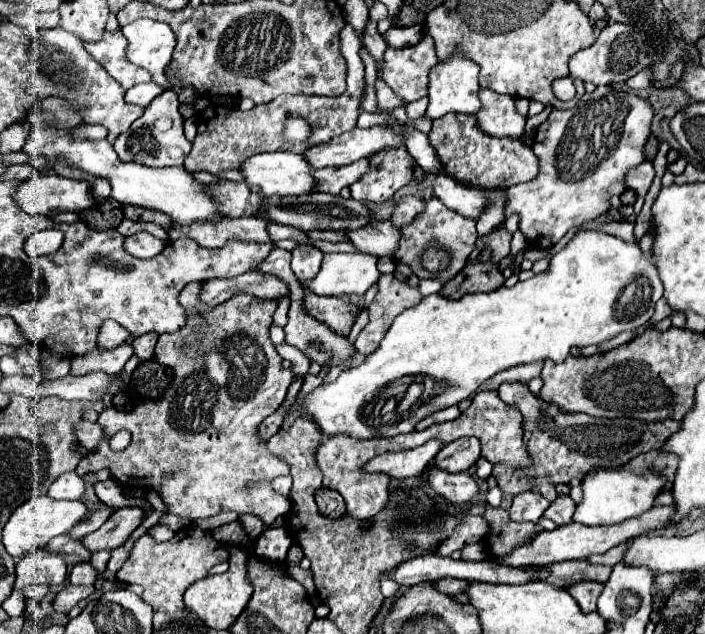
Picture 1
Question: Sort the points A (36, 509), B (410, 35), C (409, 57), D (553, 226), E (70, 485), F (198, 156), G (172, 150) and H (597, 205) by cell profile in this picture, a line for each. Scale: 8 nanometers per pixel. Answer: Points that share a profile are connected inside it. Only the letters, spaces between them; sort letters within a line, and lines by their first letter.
A
B
C
D H
E
F
G

